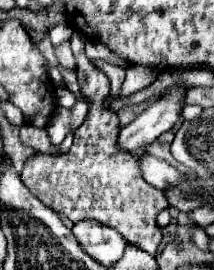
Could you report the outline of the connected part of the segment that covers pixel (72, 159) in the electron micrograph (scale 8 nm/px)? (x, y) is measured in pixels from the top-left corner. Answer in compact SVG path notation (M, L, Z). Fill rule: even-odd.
M72 44L76 56L76 72L82 98L92 102L86 120L74 132L74 144L68 154L50 156L34 152L20 174L24 186L56 214L66 216L72 222L96 220L104 226L116 228L124 240L148 254L156 254L156 248L162 240L160 226L156 224L156 214L168 208L162 190L152 188L140 174L138 156L132 156L118 148L120 124L116 122L114 112L104 112L102 102L110 92L108 78L88 62L84 50L78 50L80 44Z

